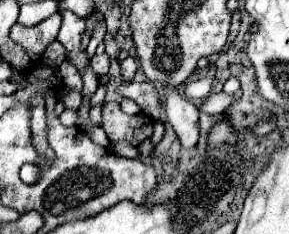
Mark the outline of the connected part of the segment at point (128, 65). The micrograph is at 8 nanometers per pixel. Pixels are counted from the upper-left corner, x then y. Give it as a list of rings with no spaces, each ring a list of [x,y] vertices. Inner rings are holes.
[[[126,57],[120,63],[120,71],[122,71],[122,79],[124,81],[132,81],[134,79],[134,73],[136,73],[136,59],[134,57]]]

